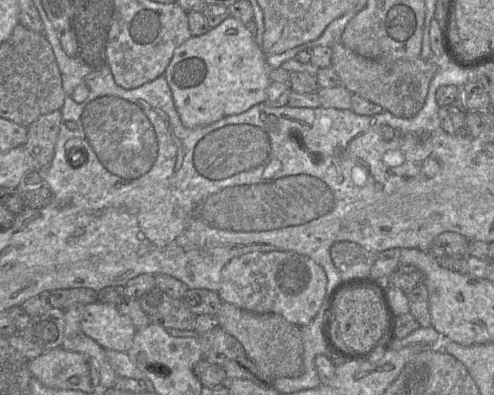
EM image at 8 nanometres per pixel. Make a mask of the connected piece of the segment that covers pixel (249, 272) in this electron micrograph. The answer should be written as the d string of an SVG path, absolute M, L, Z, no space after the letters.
M251 252L231 259L221 271L218 295L223 302L257 314L278 314L291 324L307 325L326 296L323 268L296 252Z

